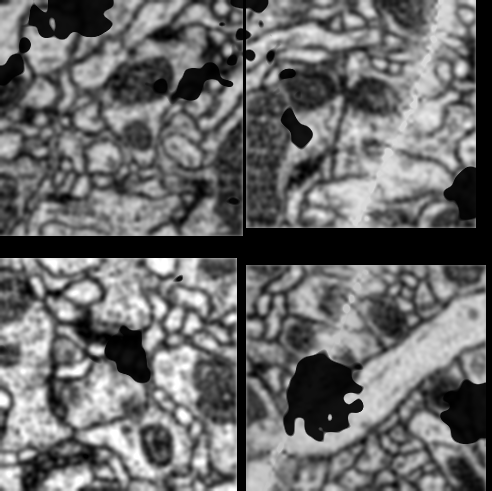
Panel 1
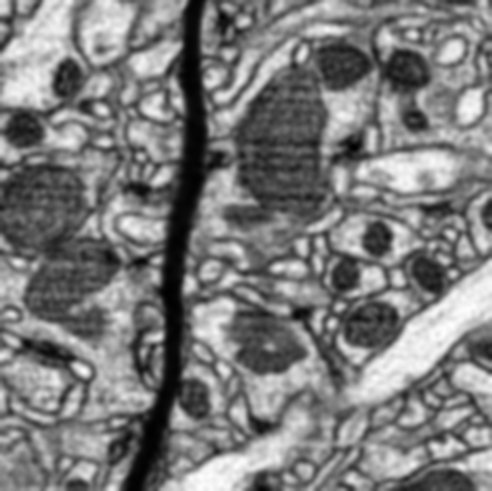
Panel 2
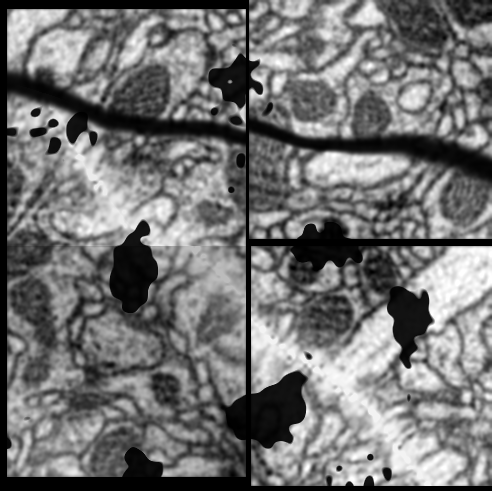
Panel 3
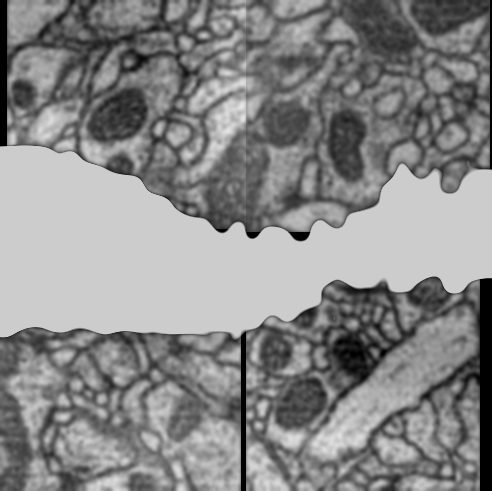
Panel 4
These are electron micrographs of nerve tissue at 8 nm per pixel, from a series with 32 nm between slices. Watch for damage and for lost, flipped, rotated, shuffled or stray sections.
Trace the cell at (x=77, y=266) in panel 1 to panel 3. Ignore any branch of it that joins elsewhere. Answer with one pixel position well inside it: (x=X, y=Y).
(x=83, y=226)

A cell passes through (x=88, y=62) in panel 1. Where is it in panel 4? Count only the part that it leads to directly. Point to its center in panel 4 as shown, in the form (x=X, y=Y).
(x=50, y=122)

